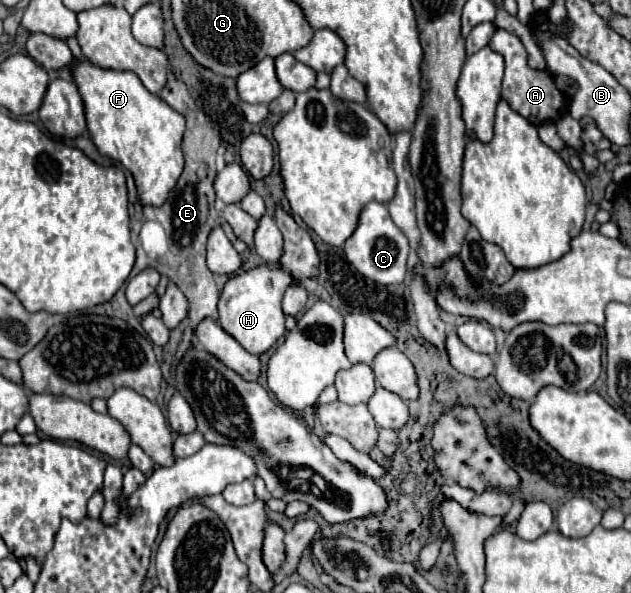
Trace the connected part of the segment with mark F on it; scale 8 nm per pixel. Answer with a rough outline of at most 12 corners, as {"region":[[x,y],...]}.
{"region":[[75,61],[91,139],[163,205],[185,117],[131,71]]}

